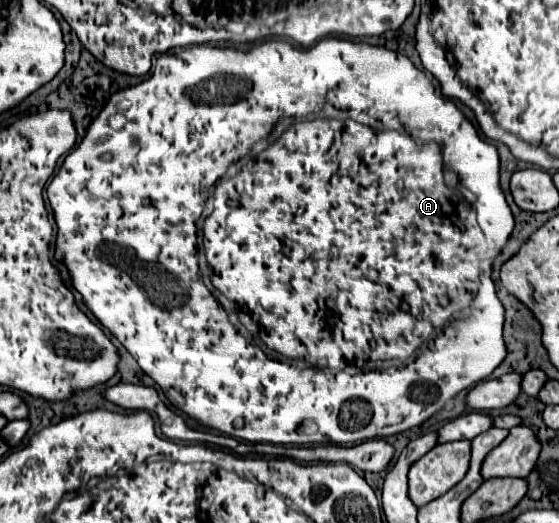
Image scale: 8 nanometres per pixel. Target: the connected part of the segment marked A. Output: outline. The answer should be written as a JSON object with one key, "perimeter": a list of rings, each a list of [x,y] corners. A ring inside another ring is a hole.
{"perimeter":[[[324,38],[324,40],[320,40],[320,42],[318,42],[318,44],[314,44],[314,46],[310,46],[310,48],[298,48],[298,46],[292,46],[292,44],[290,44],[290,42],[282,42],[282,40],[266,40],[266,42],[260,42],[260,44],[256,44],[256,46],[252,46],[252,48],[248,48],[248,50],[240,50],[240,48],[232,48],[232,46],[192,46],[192,48],[184,48],[184,50],[178,50],[178,52],[168,52],[168,54],[160,54],[160,56],[158,56],[158,60],[156,60],[156,66],[154,66],[154,72],[152,72],[152,74],[150,74],[150,78],[146,78],[146,80],[144,80],[144,82],[140,82],[140,84],[136,84],[136,86],[128,86],[128,88],[124,88],[124,90],[120,90],[120,92],[116,92],[116,94],[112,94],[112,96],[110,96],[110,100],[108,100],[108,102],[106,102],[106,104],[104,104],[104,108],[102,108],[102,110],[100,110],[100,114],[98,114],[98,116],[96,116],[96,118],[94,118],[94,120],[92,120],[92,122],[90,122],[90,126],[88,126],[88,132],[86,132],[86,136],[84,136],[84,138],[82,138],[82,142],[80,142],[80,144],[78,144],[78,146],[76,146],[76,148],[74,148],[74,150],[72,150],[72,154],[68,154],[68,156],[66,156],[66,158],[64,158],[64,164],[62,164],[62,168],[60,168],[60,170],[58,170],[58,174],[56,174],[56,176],[54,176],[54,178],[52,178],[52,182],[50,182],[50,186],[48,186],[48,190],[46,190],[46,192],[48,192],[48,200],[50,200],[50,206],[52,206],[52,212],[54,212],[54,220],[56,220],[56,224],[58,224],[58,236],[56,236],[56,252],[54,252],[54,258],[56,258],[56,260],[58,260],[58,262],[62,262],[62,264],[64,264],[64,266],[66,266],[66,270],[68,270],[68,274],[70,274],[70,278],[72,278],[72,286],[74,286],[74,288],[76,288],[76,290],[78,290],[78,292],[80,292],[80,296],[82,296],[82,300],[84,300],[84,304],[86,304],[86,306],[88,306],[88,308],[90,308],[90,310],[92,310],[92,314],[94,314],[94,316],[96,316],[96,318],[98,318],[98,322],[100,322],[100,324],[102,324],[102,326],[104,326],[104,328],[108,328],[108,330],[110,330],[110,334],[112,334],[112,336],[116,336],[116,338],[118,338],[118,342],[120,342],[120,344],[122,344],[122,346],[124,346],[124,348],[126,348],[126,350],[128,350],[128,352],[130,352],[130,354],[132,354],[132,356],[134,356],[134,360],[136,360],[136,362],[138,362],[138,366],[140,366],[140,368],[142,368],[142,370],[144,370],[144,372],[146,372],[146,374],[148,374],[148,376],[150,376],[150,378],[152,378],[152,380],[154,380],[154,382],[156,382],[156,384],[158,384],[158,386],[160,386],[160,388],[162,388],[162,392],[164,392],[164,394],[166,394],[166,398],[168,398],[168,400],[170,400],[170,402],[172,402],[172,404],[174,404],[174,406],[176,406],[176,408],[178,408],[178,410],[182,410],[182,412],[184,412],[184,414],[188,414],[188,416],[190,416],[190,418],[194,418],[194,420],[196,420],[196,422],[200,422],[200,424],[204,424],[204,426],[208,426],[208,428],[212,428],[212,430],[218,430],[218,432],[220,432],[220,434],[226,434],[226,436],[232,436],[232,438],[242,438],[242,440],[246,440],[246,442],[252,442],[252,444],[256,444],[256,442],[270,442],[270,444],[298,444],[298,446],[312,446],[312,444],[358,444],[358,442],[364,442],[364,440],[372,440],[372,438],[386,438],[386,436],[394,436],[394,434],[400,434],[400,432],[404,432],[404,430],[410,430],[410,428],[414,428],[414,426],[420,426],[420,424],[424,424],[424,422],[426,422],[426,420],[428,420],[428,418],[430,418],[430,416],[434,416],[434,414],[436,414],[436,412],[440,412],[440,410],[442,410],[442,408],[444,408],[444,404],[446,404],[446,402],[448,402],[448,400],[452,400],[452,398],[454,398],[454,396],[456,396],[456,394],[458,394],[458,392],[462,392],[462,390],[466,390],[466,388],[472,388],[472,386],[476,386],[476,384],[478,384],[478,382],[482,382],[482,380],[484,380],[484,378],[488,378],[488,376],[490,376],[490,374],[492,374],[492,372],[494,372],[494,370],[496,370],[496,368],[498,368],[498,366],[500,366],[500,364],[502,364],[502,362],[504,362],[504,356],[506,356],[506,354],[508,354],[508,350],[506,350],[506,344],[504,344],[504,328],[502,328],[502,326],[504,326],[504,306],[502,306],[502,302],[500,302],[500,298],[498,298],[498,294],[496,294],[496,286],[494,286],[494,282],[492,282],[492,279],[491,279],[491,274],[492,274],[492,265],[493,265],[493,261],[494,261],[494,260],[495,260],[495,258],[496,258],[496,257],[497,257],[497,256],[498,256],[498,255],[499,255],[499,254],[500,254],[500,251],[501,251],[501,249],[502,249],[502,248],[503,248],[503,246],[504,246],[504,245],[505,245],[505,244],[506,244],[506,243],[507,243],[507,242],[508,242],[508,238],[510,238],[510,234],[512,234],[512,230],[514,230],[514,218],[512,218],[512,212],[510,212],[510,206],[508,206],[508,204],[506,204],[506,198],[504,198],[504,192],[502,192],[502,190],[500,190],[500,156],[498,156],[498,150],[496,150],[496,146],[494,146],[494,144],[488,144],[488,142],[484,142],[484,140],[482,140],[482,138],[480,138],[480,136],[478,136],[478,132],[476,132],[476,128],[474,128],[474,124],[472,124],[472,122],[470,122],[470,120],[468,120],[468,118],[466,118],[466,114],[464,114],[464,112],[462,112],[462,110],[460,110],[460,108],[458,108],[458,106],[456,106],[456,102],[454,102],[454,100],[452,100],[452,98],[444,98],[444,96],[442,96],[442,92],[438,92],[438,90],[436,90],[436,86],[434,86],[434,82],[432,82],[432,80],[430,80],[430,78],[428,78],[428,76],[426,76],[426,72],[422,72],[422,70],[418,70],[418,68],[416,68],[416,66],[414,66],[414,64],[412,64],[412,62],[410,62],[410,58],[408,58],[408,56],[404,56],[404,54],[398,54],[398,52],[392,52],[392,50],[388,50],[388,48],[384,48],[384,46],[372,46],[372,44],[360,44],[360,42],[352,42],[352,40],[346,40],[346,38]],[[324,102],[330,102],[330,104],[332,104],[332,106],[330,106],[330,105],[325,105],[325,107],[324,107],[324,108],[323,108],[323,110],[322,110],[322,112],[321,112],[321,113],[322,113],[322,115],[324,115],[324,116],[325,116],[325,117],[329,117],[329,118],[324,118],[324,116],[316,116],[316,118],[310,118],[310,120],[298,120],[298,122],[294,122],[294,124],[292,124],[292,126],[290,126],[290,127],[289,127],[289,128],[288,128],[288,129],[287,129],[287,130],[286,130],[286,131],[285,131],[285,132],[284,132],[284,134],[283,134],[283,136],[281,136],[281,137],[280,137],[280,138],[279,138],[279,139],[278,139],[278,140],[276,140],[276,142],[274,142],[274,144],[270,144],[270,146],[268,146],[268,148],[266,148],[266,150],[262,150],[262,152],[258,152],[258,154],[256,154],[256,156],[252,156],[252,155],[253,155],[253,154],[251,154],[251,152],[250,152],[250,150],[251,150],[251,147],[252,147],[252,142],[256,142],[256,140],[258,140],[258,138],[262,138],[262,136],[266,136],[266,134],[268,134],[268,132],[270,132],[270,130],[272,130],[272,126],[274,126],[274,122],[276,122],[276,120],[280,120],[280,118],[286,118],[286,116],[292,116],[292,118],[302,118],[302,116],[306,116],[306,114],[308,114],[308,112],[314,112],[314,110],[320,110],[320,108],[322,108],[322,106],[324,106]],[[114,112],[122,112],[122,114],[124,114],[124,116],[126,116],[126,126],[124,126],[124,128],[122,128],[122,130],[112,130],[112,128],[110,128],[110,126],[108,126],[108,118],[110,118],[110,114],[114,114]],[[246,155],[247,155],[247,156],[250,156],[250,157],[251,157],[251,156],[252,156],[252,158],[246,158],[246,166],[242,166],[242,170],[240,170],[240,172],[238,172],[238,174],[234,174],[234,176],[232,176],[232,178],[228,178],[228,176],[222,176],[222,174],[224,174],[224,172],[226,172],[226,168],[228,168],[228,164],[232,164],[232,163],[236,163],[236,162],[237,162],[237,161],[242,161],[242,160],[244,160],[244,159],[245,159],[245,156],[246,156]],[[444,162],[446,162],[446,168],[448,168],[448,172],[452,172],[452,174],[456,174],[456,176],[458,176],[458,184],[456,184],[456,188],[458,188],[458,190],[460,190],[460,192],[462,192],[462,194],[464,194],[464,196],[466,196],[466,200],[470,200],[470,202],[472,202],[472,204],[478,204],[478,208],[476,208],[476,214],[477,214],[477,221],[468,221],[468,224],[467,224],[467,225],[465,225],[465,224],[464,224],[464,222],[462,222],[462,221],[461,221],[461,220],[460,220],[460,216],[464,216],[464,210],[470,210],[470,212],[474,212],[474,208],[472,208],[472,206],[470,206],[470,204],[468,204],[468,202],[466,202],[466,200],[464,200],[464,198],[462,198],[462,196],[460,196],[460,194],[458,194],[458,192],[456,192],[456,190],[454,190],[454,188],[450,188],[450,186],[448,186],[448,184],[446,184],[446,178],[444,178],[444,176],[446,176],[446,172],[444,172]],[[212,184],[216,184],[216,188],[214,188],[214,192],[212,192],[212,194],[210,194],[210,200],[212,200],[212,204],[214,204],[214,207],[213,207],[213,206],[207,206],[207,208],[205,208],[205,209],[204,209],[204,210],[203,210],[203,213],[202,213],[202,208],[204,208],[204,206],[206,206],[206,200],[208,200],[208,194],[206,194],[206,190],[208,190],[208,186],[212,186]],[[196,220],[198,220],[198,221],[197,221],[197,224],[198,224],[198,226],[199,226],[199,227],[200,227],[200,229],[202,229],[202,236],[203,236],[203,240],[202,240],[202,248],[203,248],[203,252],[204,252],[204,254],[205,254],[205,257],[206,257],[206,261],[207,261],[207,263],[208,263],[208,264],[209,264],[209,266],[210,266],[210,267],[211,267],[211,268],[212,268],[212,274],[210,274],[210,282],[212,282],[212,284],[214,284],[214,288],[216,288],[216,290],[220,290],[220,292],[222,292],[222,294],[224,294],[224,296],[226,296],[226,298],[228,298],[228,300],[230,300],[230,302],[232,302],[232,304],[236,304],[236,308],[238,308],[238,312],[240,312],[240,316],[238,316],[238,318],[240,318],[240,322],[242,322],[242,324],[244,324],[244,326],[246,326],[246,328],[248,328],[248,332],[250,332],[250,334],[254,334],[254,336],[258,336],[258,338],[260,338],[260,340],[262,340],[262,342],[264,342],[264,344],[266,344],[266,346],[268,346],[268,348],[270,348],[270,350],[272,350],[272,352],[278,352],[278,354],[280,354],[280,356],[284,356],[284,358],[294,358],[294,359],[296,359],[296,360],[304,360],[304,362],[308,362],[308,364],[310,364],[310,366],[312,366],[312,368],[296,368],[296,366],[294,366],[294,364],[288,364],[288,362],[280,362],[280,360],[272,360],[272,358],[270,358],[270,356],[266,356],[266,354],[264,354],[264,352],[262,352],[262,350],[260,350],[260,348],[258,348],[258,346],[256,346],[256,344],[254,344],[254,342],[250,342],[250,340],[248,340],[248,338],[244,338],[244,336],[240,336],[240,332],[238,332],[238,330],[236,330],[236,326],[232,326],[232,324],[230,324],[230,322],[228,322],[228,318],[226,318],[226,312],[224,312],[224,310],[222,310],[222,308],[220,308],[220,306],[218,306],[218,304],[216,304],[216,300],[214,300],[214,298],[212,298],[212,296],[210,296],[210,294],[208,294],[208,290],[206,290],[206,286],[204,286],[204,284],[202,284],[202,280],[200,280],[200,272],[198,272],[198,260],[196,260],[196,254],[194,254],[194,250],[196,250],[196,236],[198,236],[198,226],[196,226]],[[468,304],[472,304],[472,306],[470,306],[470,316],[462,316],[462,318],[458,318],[458,316],[460,316],[460,312],[464,312],[464,308],[468,308]],[[410,358],[412,358],[412,362],[410,362],[410,364],[408,364],[408,366],[402,366],[402,368],[394,368],[394,366],[392,366],[392,368],[384,368],[384,370],[364,370],[364,372],[362,372],[362,374],[356,374],[356,372],[360,372],[360,370],[362,370],[362,366],[364,366],[364,364],[366,364],[366,362],[378,362],[378,360],[402,360],[402,362],[404,362],[404,360],[410,360]],[[310,420],[312,420],[312,422],[316,422],[316,424],[318,424],[318,432],[316,432],[316,434],[298,434],[298,432],[296,432],[296,426],[298,426],[298,424],[300,424],[300,422],[310,422]]]}

